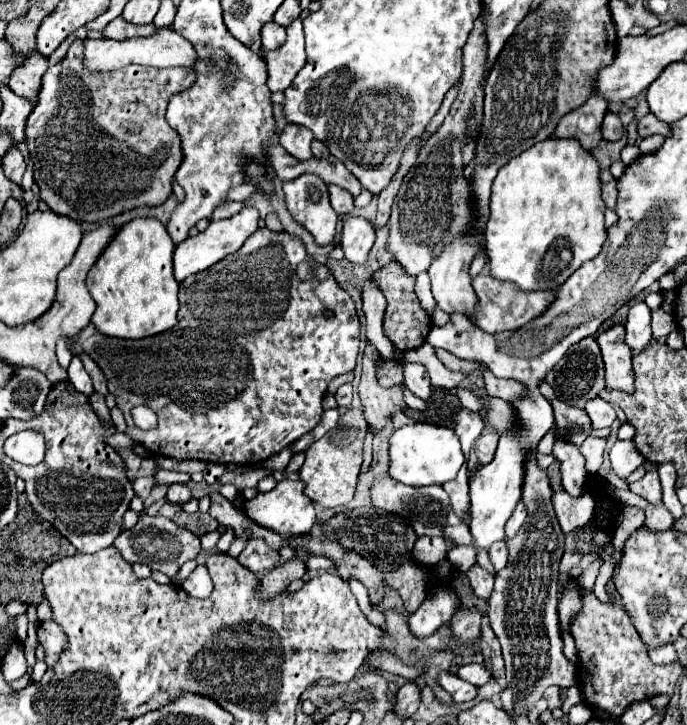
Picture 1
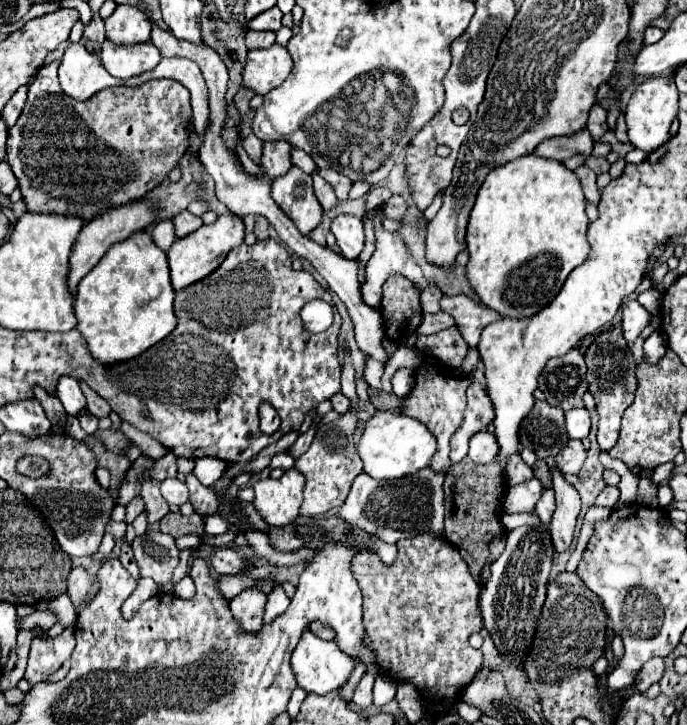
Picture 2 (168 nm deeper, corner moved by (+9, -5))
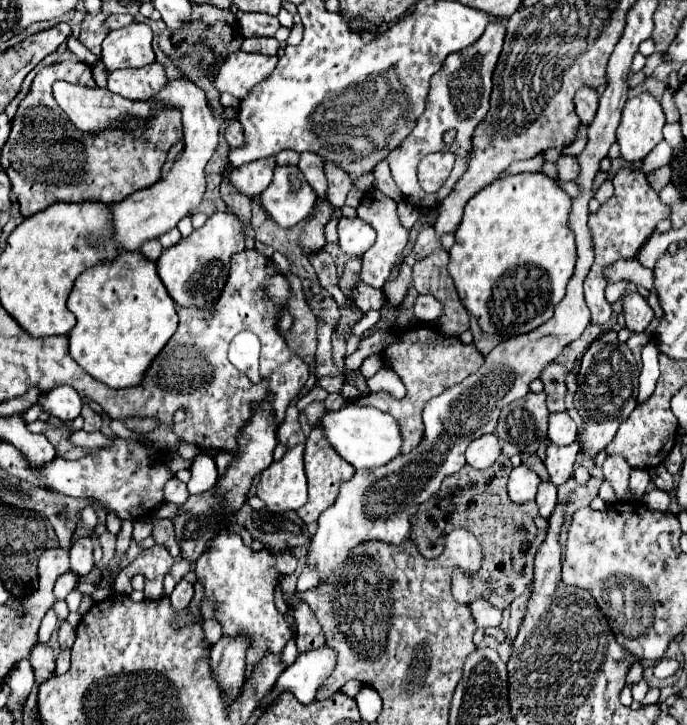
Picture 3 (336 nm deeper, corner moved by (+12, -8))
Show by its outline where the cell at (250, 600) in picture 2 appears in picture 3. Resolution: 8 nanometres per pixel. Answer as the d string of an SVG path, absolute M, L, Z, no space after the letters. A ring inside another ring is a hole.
M222 637L216 645L212 645L210 649L210 669L212 675L216 677L216 683L224 689L224 701L228 701L228 705L232 703L232 697L236 697L236 693L240 693L240 685L244 683L244 655L248 651L248 641L244 637Z

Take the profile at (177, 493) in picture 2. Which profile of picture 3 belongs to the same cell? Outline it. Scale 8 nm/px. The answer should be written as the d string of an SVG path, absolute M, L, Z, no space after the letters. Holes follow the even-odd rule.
M172 477L166 485L164 485L164 497L168 503L174 503L174 505L182 505L190 493L186 489L186 483L182 483L178 477Z

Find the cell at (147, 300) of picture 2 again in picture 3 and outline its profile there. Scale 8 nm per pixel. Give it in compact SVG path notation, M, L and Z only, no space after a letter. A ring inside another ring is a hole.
M124 251L120 253L114 263L96 265L88 271L84 271L68 297L68 309L76 315L78 323L70 331L70 355L76 359L76 363L96 381L112 387L132 387L140 383L140 377L148 371L148 365L156 359L156 355L164 349L168 339L174 335L178 327L178 315L176 315L176 303L172 297L168 297L168 291L164 289L156 263L146 261L138 251Z

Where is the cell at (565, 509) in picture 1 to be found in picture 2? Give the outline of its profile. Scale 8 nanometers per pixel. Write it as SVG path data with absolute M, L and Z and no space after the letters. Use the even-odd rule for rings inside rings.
M549 488L549 490L543 490L543 496L539 498L535 512L537 512L539 520L541 520L545 526L551 524L551 518L553 518L553 512L555 512L555 494L553 494L551 488Z

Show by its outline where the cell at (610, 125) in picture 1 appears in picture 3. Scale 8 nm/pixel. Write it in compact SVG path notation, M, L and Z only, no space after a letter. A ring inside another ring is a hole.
M578 89L576 91L576 113L580 117L582 123L590 125L594 115L596 115L596 109L598 109L598 91L596 89Z

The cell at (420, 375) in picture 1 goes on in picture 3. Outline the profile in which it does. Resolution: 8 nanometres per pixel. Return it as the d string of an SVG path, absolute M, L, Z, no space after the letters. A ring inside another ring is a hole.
M382 367L374 377L366 379L366 385L370 391L390 391L396 399L402 399L406 391L400 377L396 377L396 373L386 367Z

